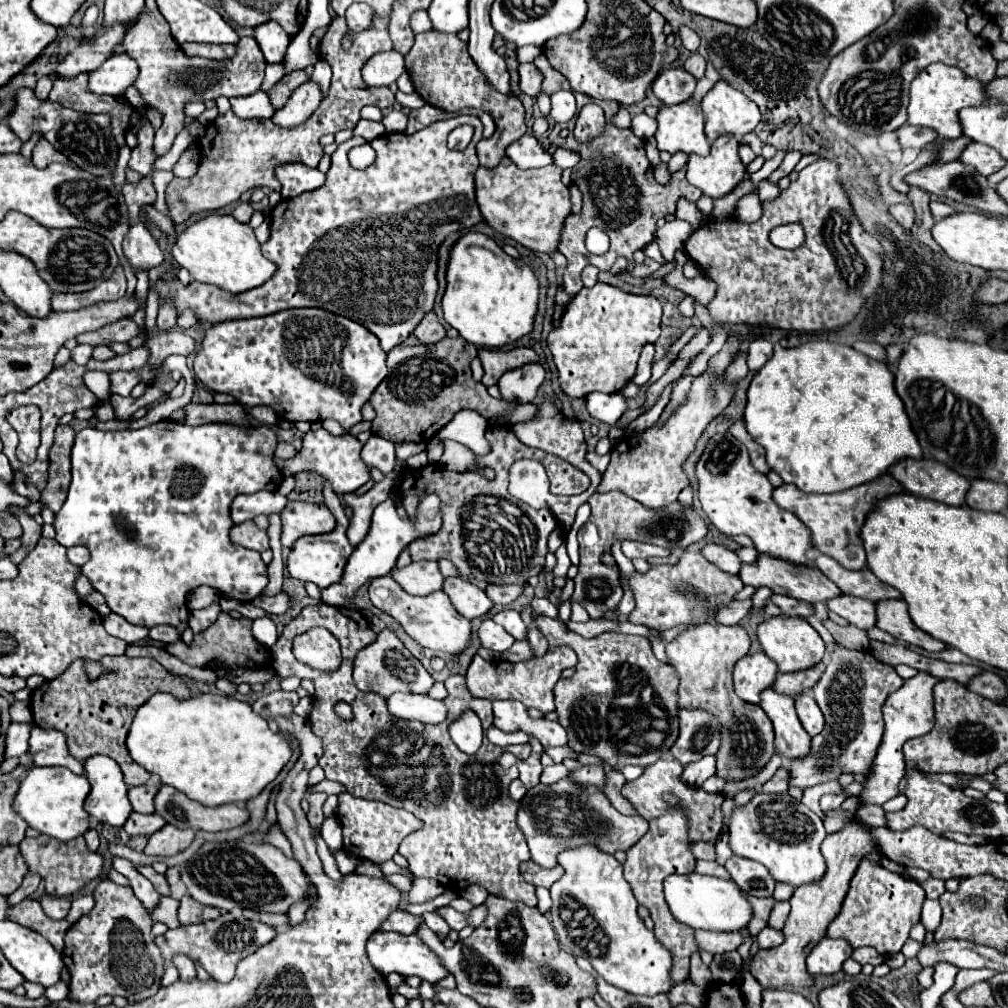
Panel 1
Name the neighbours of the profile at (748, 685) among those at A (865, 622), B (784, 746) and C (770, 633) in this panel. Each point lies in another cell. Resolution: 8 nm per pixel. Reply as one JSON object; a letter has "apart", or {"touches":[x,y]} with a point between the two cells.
{"A":"apart","B":{"touches":[761,693]},"C":{"touches":[771,660]}}

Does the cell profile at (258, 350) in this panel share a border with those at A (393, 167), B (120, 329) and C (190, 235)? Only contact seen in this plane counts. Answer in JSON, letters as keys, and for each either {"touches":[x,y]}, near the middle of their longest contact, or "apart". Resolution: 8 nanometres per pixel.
{"A":{"touches":[310,307]},"B":"apart","C":"apart"}

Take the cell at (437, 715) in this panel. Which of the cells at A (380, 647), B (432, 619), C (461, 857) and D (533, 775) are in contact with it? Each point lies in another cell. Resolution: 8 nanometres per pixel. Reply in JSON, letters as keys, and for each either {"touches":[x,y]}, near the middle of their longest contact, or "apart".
{"A":{"touches":[406,692]},"B":"apart","C":{"touches":[417,719]},"D":"apart"}

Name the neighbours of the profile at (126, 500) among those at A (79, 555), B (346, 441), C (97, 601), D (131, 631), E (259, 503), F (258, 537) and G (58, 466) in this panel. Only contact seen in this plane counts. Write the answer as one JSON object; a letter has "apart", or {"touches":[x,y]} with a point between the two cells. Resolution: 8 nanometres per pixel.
{"A":{"touches":[87,550]},"B":{"touches":[278,466]},"C":{"touches":[104,599]},"D":{"touches":[127,620]},"E":{"touches":[246,494]},"F":{"touches":[240,544]},"G":{"touches":[70,471]}}

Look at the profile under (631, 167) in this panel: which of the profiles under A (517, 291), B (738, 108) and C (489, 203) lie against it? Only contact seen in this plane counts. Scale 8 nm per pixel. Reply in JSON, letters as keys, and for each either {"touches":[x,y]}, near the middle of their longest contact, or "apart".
{"A":"apart","B":"apart","C":{"touches":[561,231]}}

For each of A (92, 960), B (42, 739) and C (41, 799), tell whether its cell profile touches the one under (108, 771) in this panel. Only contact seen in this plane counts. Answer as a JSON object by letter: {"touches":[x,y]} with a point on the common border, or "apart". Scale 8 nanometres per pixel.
{"A":"apart","B":{"touches":[84,767]},"C":{"touches":[87,796]}}

